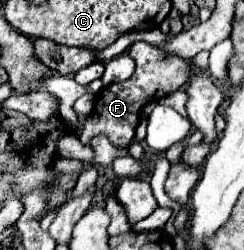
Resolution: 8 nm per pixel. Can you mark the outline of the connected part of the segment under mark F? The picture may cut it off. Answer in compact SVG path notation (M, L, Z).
M135 41L129 47L127 53L137 63L135 73L125 83L109 85L97 95L95 111L93 111L91 117L87 117L87 121L83 125L83 131L81 131L81 137L79 137L83 145L91 145L93 137L105 135L115 147L127 147L131 143L131 139L135 137L135 127L139 123L141 107L151 103L151 101L161 99L163 95L169 95L169 93L177 91L179 87L183 87L189 81L189 75L191 75L189 65L177 55L173 57L173 55L163 53L161 47L153 47L145 41Z

